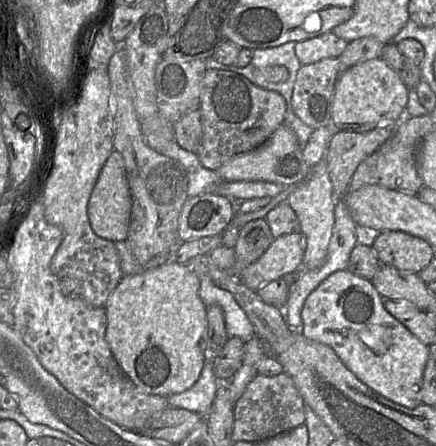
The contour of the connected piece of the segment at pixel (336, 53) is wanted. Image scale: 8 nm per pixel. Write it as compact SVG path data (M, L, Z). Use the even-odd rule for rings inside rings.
M332 32L296 42L295 54L302 65L313 64L325 58L339 58L348 42Z

